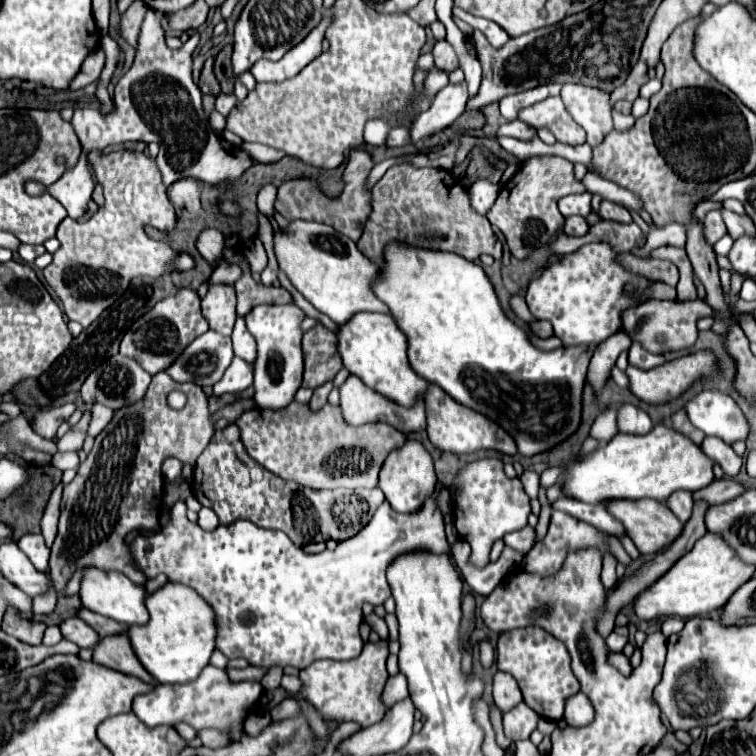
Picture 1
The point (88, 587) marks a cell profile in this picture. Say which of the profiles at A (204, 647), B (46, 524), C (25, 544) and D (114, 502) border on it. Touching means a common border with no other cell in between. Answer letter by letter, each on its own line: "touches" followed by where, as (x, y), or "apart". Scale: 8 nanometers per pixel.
A: touches (148, 614)
B: apart
C: apart
D: touches (115, 571)

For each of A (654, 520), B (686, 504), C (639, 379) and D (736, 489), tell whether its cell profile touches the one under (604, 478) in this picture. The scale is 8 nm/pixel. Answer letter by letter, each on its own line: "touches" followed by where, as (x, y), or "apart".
A: touches (635, 500)
B: touches (676, 491)
C: apart
D: touches (703, 487)

